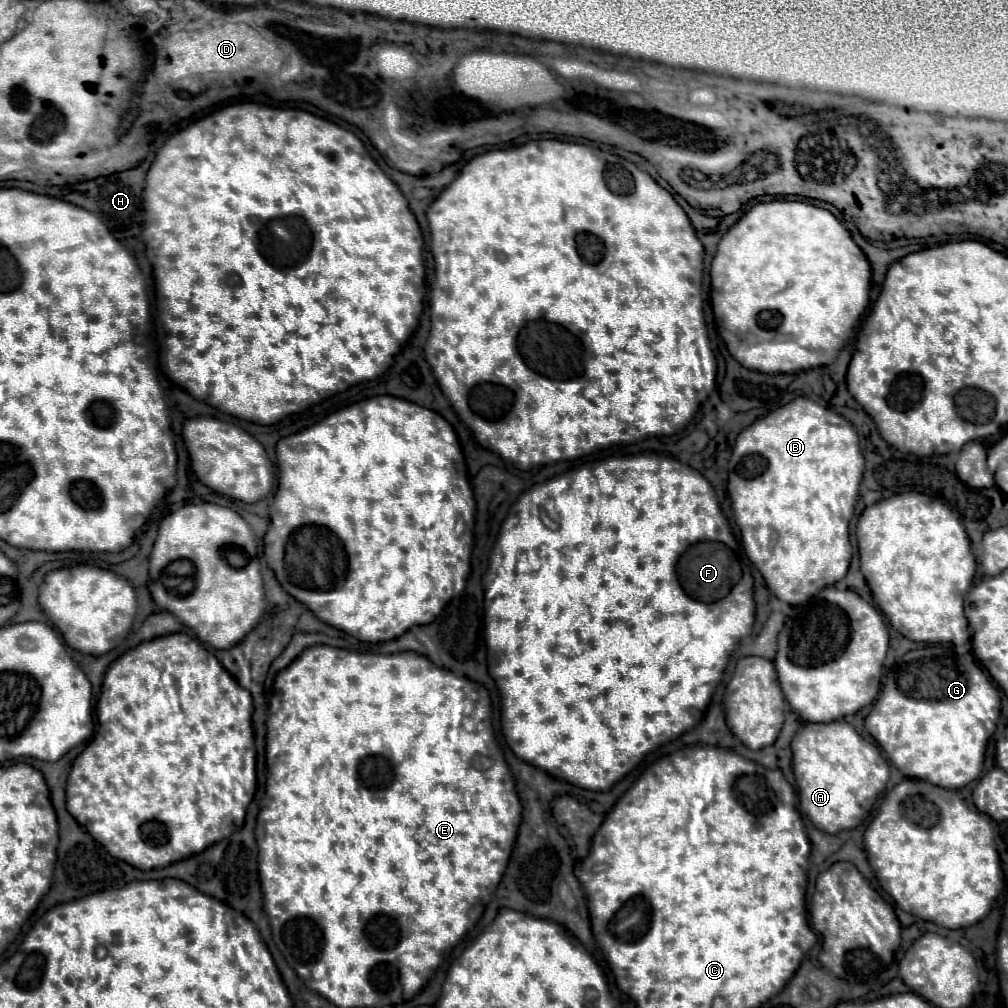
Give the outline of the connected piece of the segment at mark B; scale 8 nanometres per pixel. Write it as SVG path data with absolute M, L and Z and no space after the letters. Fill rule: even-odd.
M798 397L780 409L768 412L738 435L728 471L728 495L732 499L734 519L742 531L746 555L760 569L768 589L780 601L790 605L802 603L820 589L846 577L852 559L848 523L858 501L864 473L858 433L848 419L806 397Z

